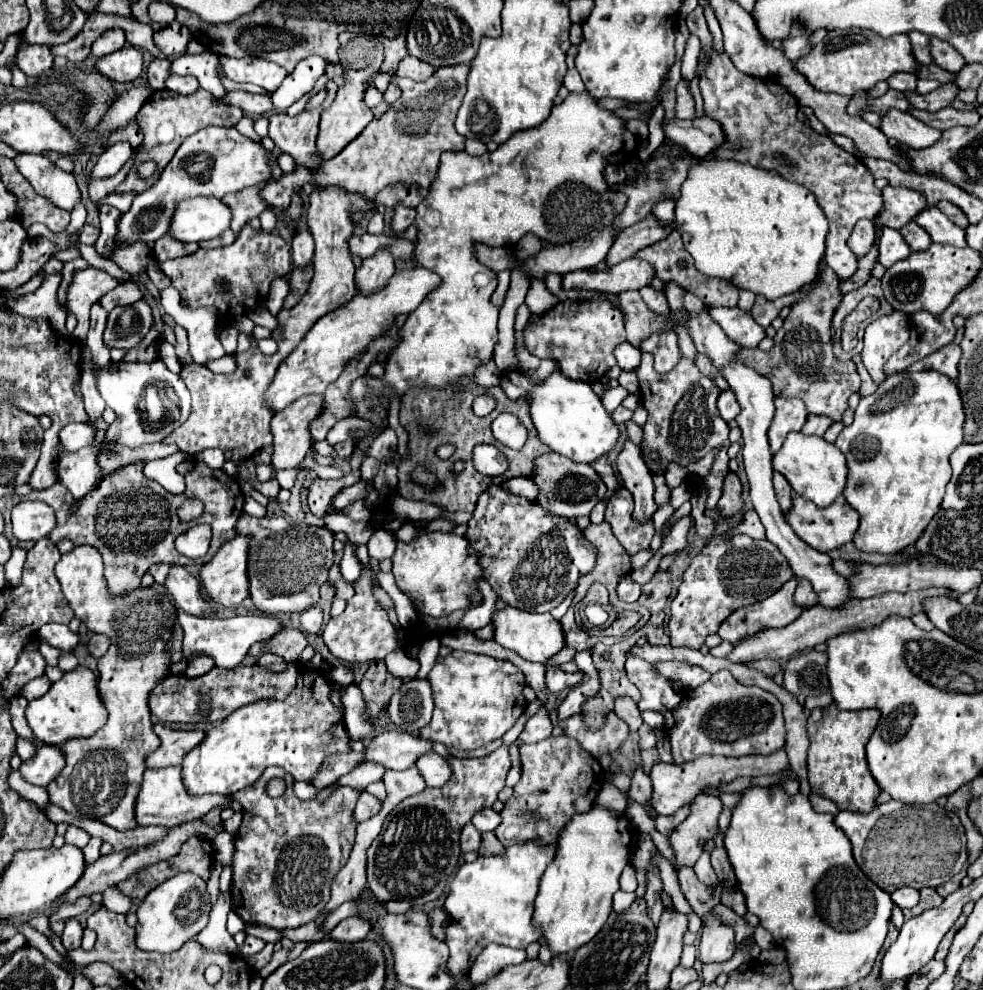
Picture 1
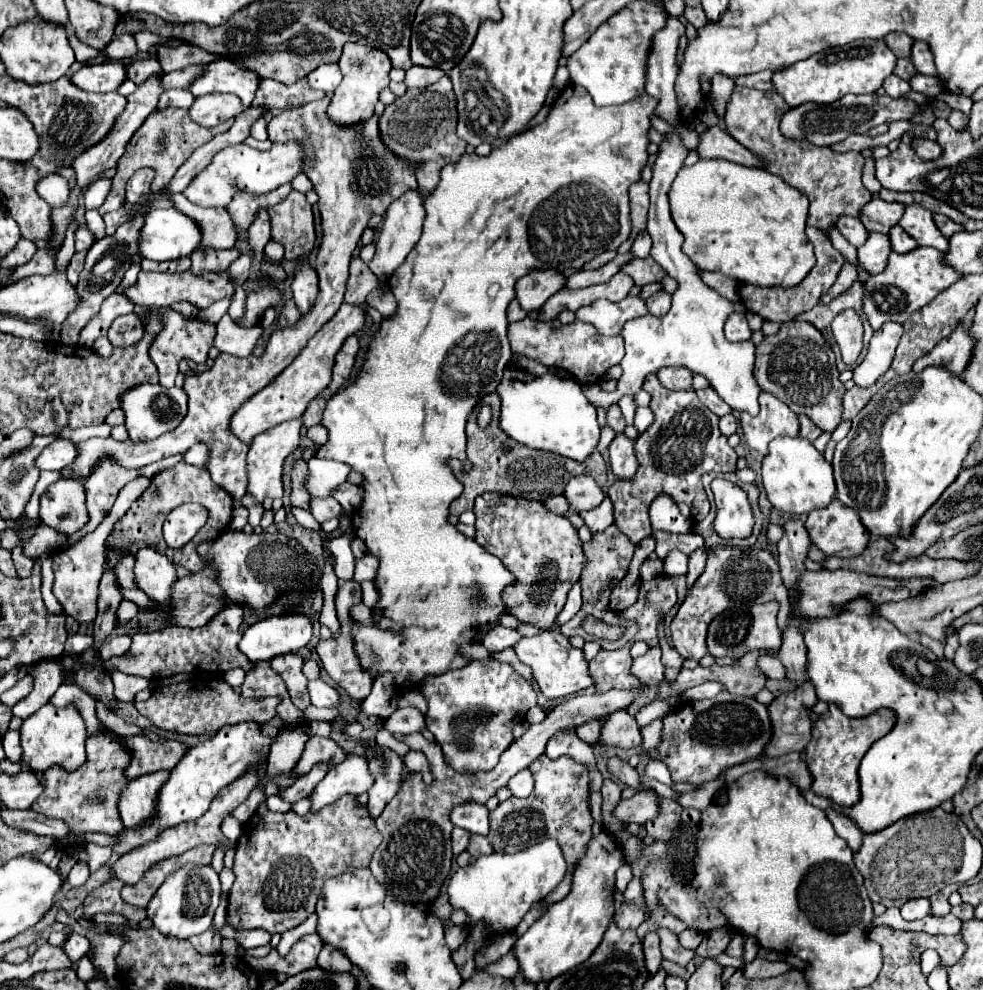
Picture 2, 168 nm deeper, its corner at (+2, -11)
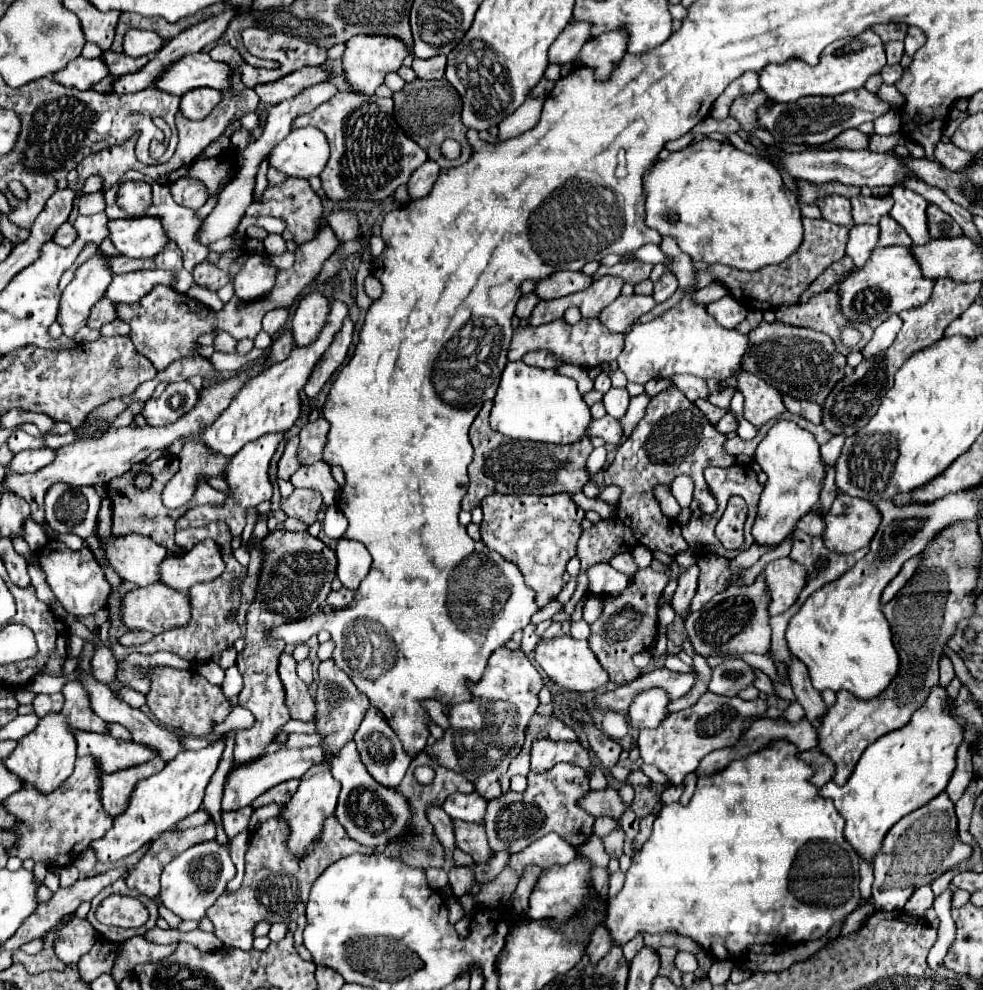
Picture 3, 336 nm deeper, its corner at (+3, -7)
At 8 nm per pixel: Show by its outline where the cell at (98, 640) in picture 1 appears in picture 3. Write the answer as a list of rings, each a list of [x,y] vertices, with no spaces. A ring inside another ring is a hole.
[[[126,631],[126,633],[118,639],[118,643],[124,645],[124,647],[136,647],[136,645],[142,645],[142,643],[146,643],[146,641],[150,641],[150,639],[152,639],[152,633],[146,633],[146,631],[138,631],[138,633]]]

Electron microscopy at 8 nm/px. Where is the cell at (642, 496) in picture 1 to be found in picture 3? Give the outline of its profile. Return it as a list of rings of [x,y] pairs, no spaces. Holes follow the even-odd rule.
[[[606,415],[602,419],[594,419],[588,427],[588,437],[602,437],[606,443],[614,445],[614,447],[620,447],[622,445],[622,437],[624,437],[624,431],[622,431],[622,425],[618,419]]]

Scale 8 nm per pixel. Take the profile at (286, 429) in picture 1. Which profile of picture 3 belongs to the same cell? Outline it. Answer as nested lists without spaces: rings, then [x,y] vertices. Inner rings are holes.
[[[266,433],[262,435],[258,441],[252,441],[250,445],[244,445],[242,451],[238,451],[230,465],[226,465],[226,481],[232,489],[232,497],[226,497],[226,503],[222,507],[210,507],[210,505],[202,505],[202,507],[194,507],[188,509],[186,515],[182,515],[176,521],[176,529],[188,529],[188,527],[202,527],[208,525],[210,521],[226,521],[232,535],[240,535],[246,523],[246,515],[244,511],[248,507],[256,507],[258,503],[266,501],[272,497],[272,483],[270,483],[270,459],[274,455],[274,451],[278,449],[278,443],[284,439],[284,433]]]

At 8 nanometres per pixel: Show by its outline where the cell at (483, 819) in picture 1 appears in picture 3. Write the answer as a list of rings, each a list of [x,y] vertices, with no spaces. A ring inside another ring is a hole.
[[[476,791],[468,793],[468,795],[466,793],[454,793],[444,801],[442,809],[452,819],[482,823],[484,815],[486,815],[486,799],[482,795],[478,795]]]

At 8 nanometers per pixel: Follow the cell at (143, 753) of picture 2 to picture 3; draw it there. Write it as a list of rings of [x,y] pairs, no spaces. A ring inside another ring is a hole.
[[[74,731],[78,743],[78,755],[92,755],[98,761],[100,771],[114,773],[118,769],[128,769],[132,765],[146,763],[156,757],[154,749],[148,745],[138,745],[134,741],[114,739],[106,733],[86,733]]]

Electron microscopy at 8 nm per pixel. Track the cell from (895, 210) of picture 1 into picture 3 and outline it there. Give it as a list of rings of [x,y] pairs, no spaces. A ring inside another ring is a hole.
[[[856,195],[850,199],[852,201],[852,215],[856,223],[868,223],[868,225],[878,225],[878,221],[890,213],[890,195],[886,197],[864,197]]]

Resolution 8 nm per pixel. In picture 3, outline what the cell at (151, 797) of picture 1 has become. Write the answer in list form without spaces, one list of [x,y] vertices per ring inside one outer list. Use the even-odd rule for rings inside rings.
[[[160,757],[130,767],[130,769],[122,769],[116,773],[104,773],[100,777],[102,787],[100,787],[100,795],[102,795],[102,805],[104,809],[116,817],[118,813],[122,813],[122,809],[126,809],[126,801],[130,801],[130,793],[134,791],[134,785],[154,773],[158,773],[162,769],[162,765],[166,765]]]

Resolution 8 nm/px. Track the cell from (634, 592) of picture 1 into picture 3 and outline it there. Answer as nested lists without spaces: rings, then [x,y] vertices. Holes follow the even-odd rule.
[[[666,491],[660,495],[660,505],[662,505],[662,513],[668,517],[668,519],[676,519],[678,513],[680,513],[680,507],[676,503],[676,499]]]

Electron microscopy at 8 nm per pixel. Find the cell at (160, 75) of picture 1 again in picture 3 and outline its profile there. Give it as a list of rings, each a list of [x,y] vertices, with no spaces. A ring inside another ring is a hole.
[[[106,51],[104,55],[102,55],[102,59],[104,59],[104,63],[108,65],[108,69],[110,69],[110,73],[112,75],[116,75],[116,77],[122,77],[122,75],[126,75],[126,73],[134,73],[134,71],[140,71],[146,63],[148,63],[148,55],[144,55],[144,57],[128,57],[126,53],[114,53],[114,51]]]

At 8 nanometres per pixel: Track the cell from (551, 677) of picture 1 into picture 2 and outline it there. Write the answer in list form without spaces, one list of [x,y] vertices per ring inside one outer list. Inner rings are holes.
[[[543,631],[537,637],[523,637],[515,645],[515,653],[525,665],[529,665],[533,669],[533,675],[541,687],[541,693],[547,699],[573,695],[573,693],[579,693],[593,685],[591,675],[589,675],[589,665],[585,661],[583,651],[575,649],[569,643],[569,639],[557,631]]]

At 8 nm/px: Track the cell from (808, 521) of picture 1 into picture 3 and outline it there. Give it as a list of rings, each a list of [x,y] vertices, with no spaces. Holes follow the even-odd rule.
[[[838,493],[832,509],[824,515],[824,545],[836,553],[854,553],[868,547],[880,519],[880,511],[870,501]]]

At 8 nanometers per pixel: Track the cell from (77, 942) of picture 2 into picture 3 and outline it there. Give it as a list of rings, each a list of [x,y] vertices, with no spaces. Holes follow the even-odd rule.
[[[72,915],[72,921],[64,923],[62,929],[58,929],[54,951],[66,965],[78,963],[80,957],[90,951],[96,939],[96,929],[86,919],[78,919],[76,915]]]

